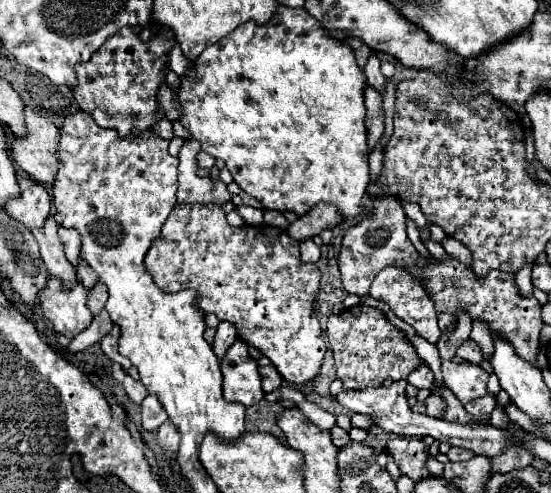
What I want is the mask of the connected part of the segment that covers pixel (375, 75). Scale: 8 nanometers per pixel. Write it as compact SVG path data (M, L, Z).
M371 51L369 59L367 59L365 75L367 75L367 83L369 83L369 85L375 85L375 87L379 87L381 91L385 91L385 77L383 77L383 73L381 73L381 61L379 61L379 57L377 57L375 51Z

